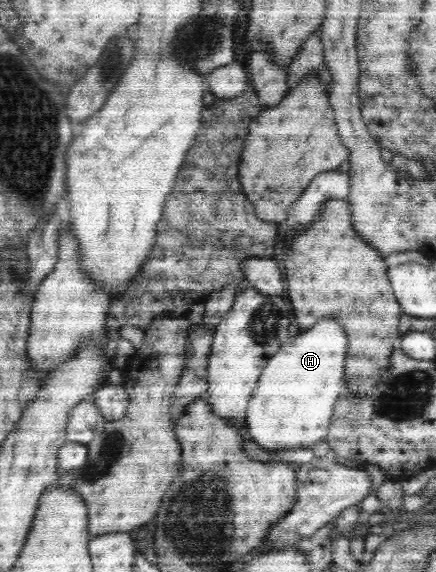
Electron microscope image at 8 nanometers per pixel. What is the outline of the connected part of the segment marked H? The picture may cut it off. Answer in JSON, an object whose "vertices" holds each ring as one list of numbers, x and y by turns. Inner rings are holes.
{"vertices":[[324,320,312,330,300,332,264,368,248,404,248,434,264,450,302,449,327,438,332,410,344,386,344,358,348,336,338,322]]}

